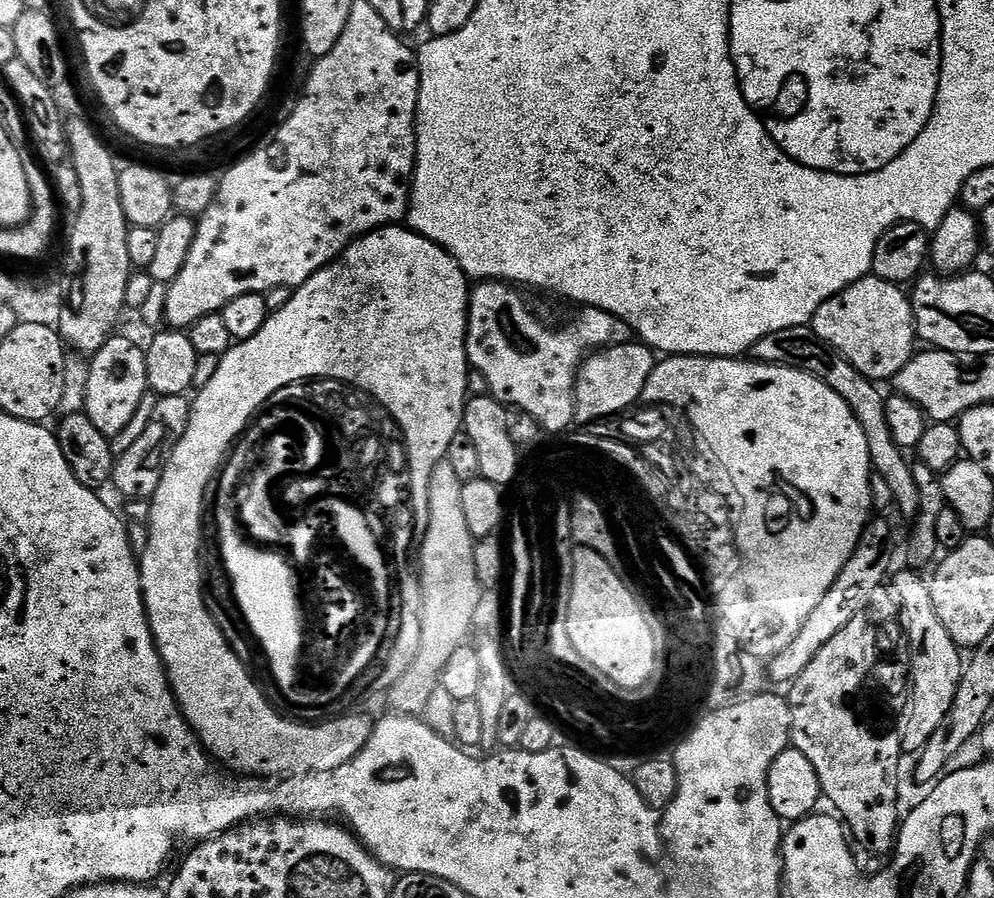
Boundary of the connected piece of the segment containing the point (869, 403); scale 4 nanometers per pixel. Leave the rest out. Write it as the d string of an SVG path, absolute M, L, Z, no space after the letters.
M801 326L798 328L787 328L786 330L774 330L774 334L766 334L760 339L755 346L752 347L750 353L751 359L758 364L773 364L774 366L786 366L787 368L797 368L806 374L814 374L814 378L818 378L822 382L826 382L826 386L830 386L834 390L834 394L838 394L838 398L842 398L842 402L846 402L846 406L850 406L850 410L854 414L854 418L858 418L858 422L863 426L866 434L866 447L870 450L870 462L872 463L872 471L882 482L886 482L888 487L888 495L891 503L896 503L896 508L902 515L908 518L915 517L916 507L920 499L916 493L914 486L914 474L912 473L912 464L907 460L905 449L898 446L898 442L894 442L894 436L890 434L890 426L886 418L886 399L885 393L880 393L875 383L868 380L858 370L854 370L854 366L850 366L850 362L846 362L846 358L842 358L842 354L832 351L827 344L822 343L813 334L811 327Z

